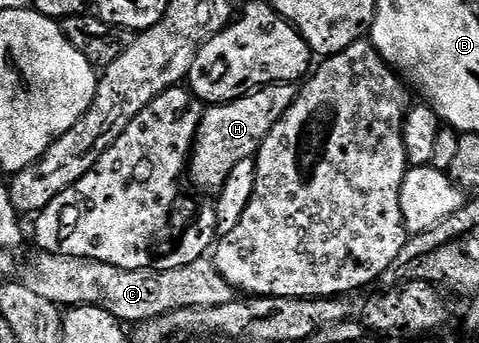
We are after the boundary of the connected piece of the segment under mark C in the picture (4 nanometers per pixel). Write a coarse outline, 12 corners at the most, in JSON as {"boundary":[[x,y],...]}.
{"boundary":[[36,252],[18,278],[55,306],[122,324],[230,304],[208,256],[127,270]]}

